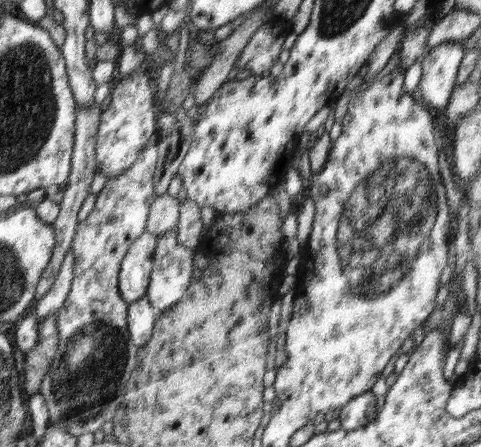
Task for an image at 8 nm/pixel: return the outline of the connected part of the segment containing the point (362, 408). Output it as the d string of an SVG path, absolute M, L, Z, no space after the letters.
M364 392L354 397L340 411L341 428L345 431L355 431L366 424L374 422L377 417L376 400L373 392Z

